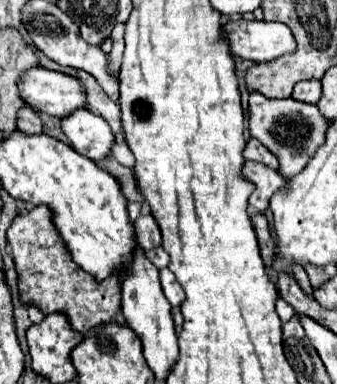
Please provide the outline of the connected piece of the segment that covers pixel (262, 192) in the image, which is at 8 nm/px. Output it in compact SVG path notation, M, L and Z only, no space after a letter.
M245 161L241 175L243 175L243 179L247 179L255 185L255 191L249 197L249 205L253 209L257 209L259 213L263 213L269 207L271 195L285 185L285 179L275 169L269 169L255 161Z

